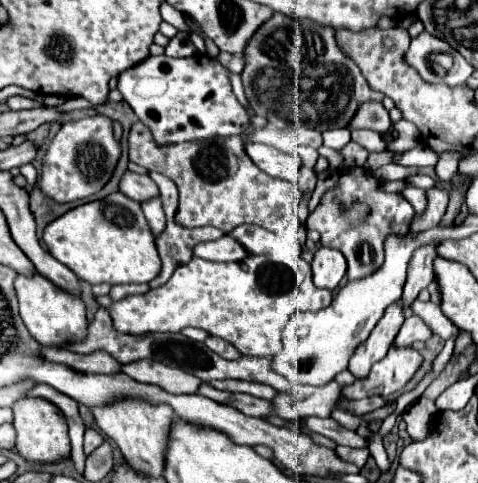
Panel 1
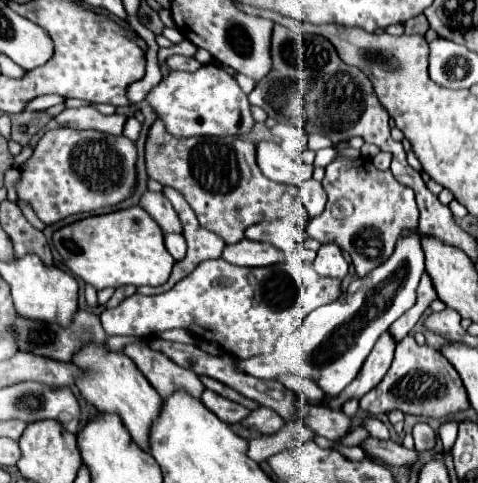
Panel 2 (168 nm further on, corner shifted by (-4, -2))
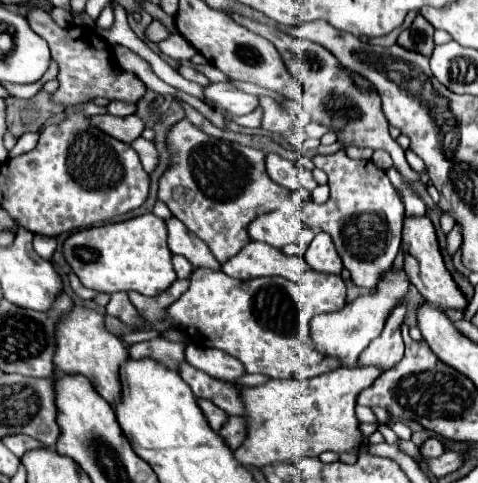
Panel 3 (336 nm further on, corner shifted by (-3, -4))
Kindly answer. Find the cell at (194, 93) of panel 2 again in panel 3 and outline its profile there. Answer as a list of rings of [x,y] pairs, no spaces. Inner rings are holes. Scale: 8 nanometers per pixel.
[[[212,82],[202,88],[204,98],[216,108],[230,116],[244,116],[250,114],[258,106],[258,98],[250,96],[230,82]]]

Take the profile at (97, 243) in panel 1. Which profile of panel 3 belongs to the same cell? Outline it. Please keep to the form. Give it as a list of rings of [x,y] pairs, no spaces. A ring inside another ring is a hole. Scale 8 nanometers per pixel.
[[[152,212],[126,222],[112,222],[74,232],[64,240],[62,252],[80,282],[96,292],[114,294],[136,290],[144,296],[156,296],[176,280],[170,262],[172,252],[166,246],[166,224]]]

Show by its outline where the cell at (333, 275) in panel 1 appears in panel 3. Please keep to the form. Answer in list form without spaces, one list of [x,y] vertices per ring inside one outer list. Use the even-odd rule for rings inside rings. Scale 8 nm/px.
[[[318,232],[314,240],[310,242],[306,254],[306,262],[310,264],[312,270],[322,272],[322,274],[340,274],[342,272],[342,260],[332,244],[332,238],[324,232]]]

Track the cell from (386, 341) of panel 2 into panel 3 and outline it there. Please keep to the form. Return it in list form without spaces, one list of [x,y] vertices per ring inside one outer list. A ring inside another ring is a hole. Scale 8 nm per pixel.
[[[376,366],[338,368],[308,380],[268,380],[262,386],[242,390],[242,402],[248,418],[248,438],[234,452],[244,466],[266,466],[304,456],[320,456],[326,450],[338,454],[352,452],[362,444],[354,414],[358,394],[382,374]]]

